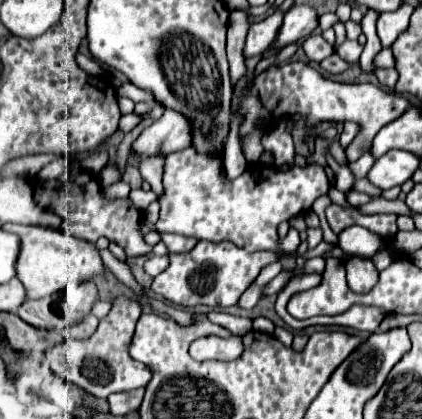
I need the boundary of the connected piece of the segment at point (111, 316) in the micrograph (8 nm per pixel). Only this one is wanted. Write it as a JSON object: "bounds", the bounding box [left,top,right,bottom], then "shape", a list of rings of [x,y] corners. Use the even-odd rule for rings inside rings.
{"bounds":[45,295,151,397],"shape":[[[117,295],[111,303],[111,311],[99,321],[97,331],[89,339],[67,339],[47,351],[45,359],[49,363],[49,369],[57,377],[85,389],[95,397],[109,397],[117,391],[133,391],[145,387],[151,381],[151,371],[145,365],[133,361],[127,353],[139,317],[141,303],[137,299]]]}

